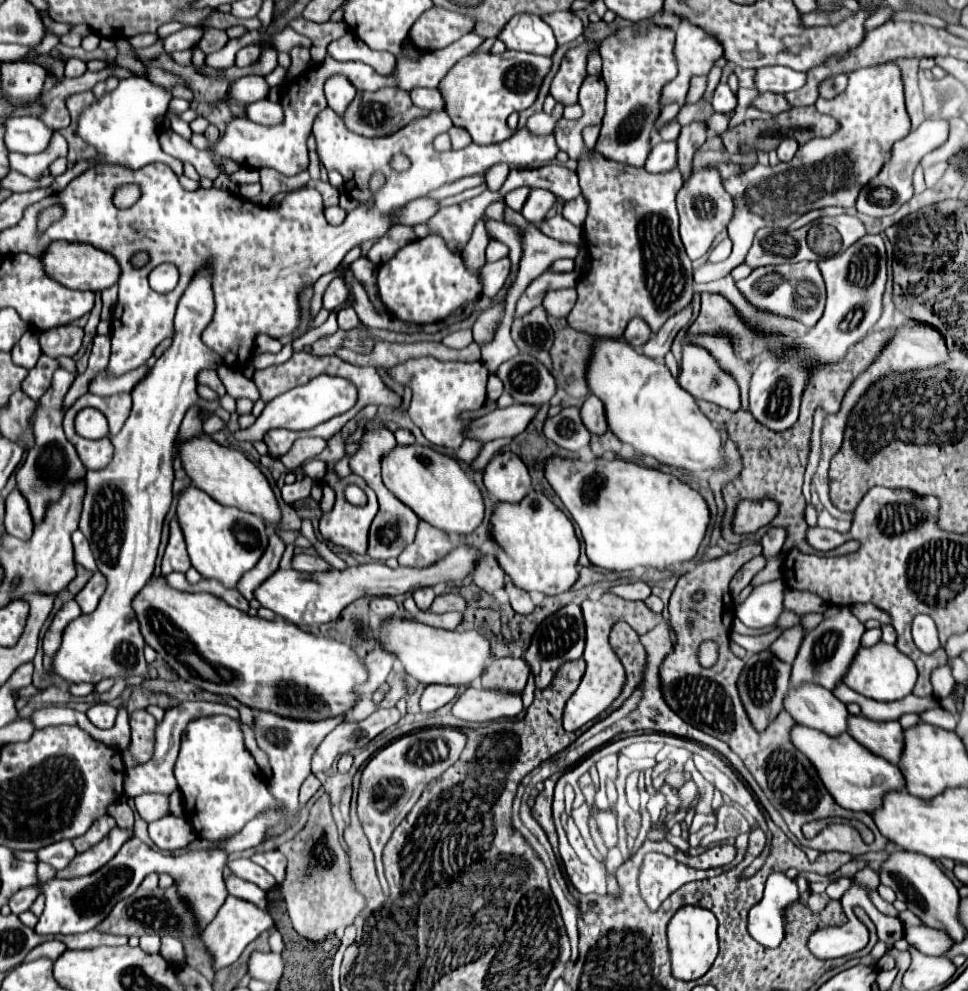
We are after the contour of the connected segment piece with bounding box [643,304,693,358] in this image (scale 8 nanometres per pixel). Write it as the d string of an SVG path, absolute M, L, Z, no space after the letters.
M693 304L685 306L683 310L679 310L677 314L673 314L657 334L653 334L649 338L649 342L643 346L643 354L649 356L649 358L663 358L669 348L671 348L671 342L673 338L677 336L677 332L687 326L687 322L691 320L691 314L693 314Z

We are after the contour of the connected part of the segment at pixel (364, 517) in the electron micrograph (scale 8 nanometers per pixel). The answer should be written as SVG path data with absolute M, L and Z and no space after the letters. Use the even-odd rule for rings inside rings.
M327 474L327 476L325 476L325 480L327 480L327 482L331 484L331 488L335 490L337 500L335 500L333 510L331 510L331 512L327 512L327 514L323 514L323 518L321 518L321 522L319 522L319 532L321 532L321 536L323 536L325 540L329 540L329 542L337 544L337 546L347 548L349 552L355 552L355 554L361 555L366 554L368 548L369 529L379 508L375 492L365 484L365 480L363 480L363 478L359 478L359 476L355 476L355 474L353 474L353 476L343 478L343 480L339 480L339 478L337 478L337 474ZM349 484L359 486L359 488L367 494L367 504L365 504L365 506L351 506L351 504L347 502L347 498L345 498L345 488L347 488Z

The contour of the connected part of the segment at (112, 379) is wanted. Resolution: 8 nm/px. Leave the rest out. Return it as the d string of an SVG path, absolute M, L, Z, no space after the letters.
M141 366L137 370L131 370L123 376L109 376L107 372L99 372L97 378L91 382L89 392L99 394L99 396L113 396L113 394L121 394L121 392L131 392L135 388L135 384L139 384L147 374L149 374L149 366Z

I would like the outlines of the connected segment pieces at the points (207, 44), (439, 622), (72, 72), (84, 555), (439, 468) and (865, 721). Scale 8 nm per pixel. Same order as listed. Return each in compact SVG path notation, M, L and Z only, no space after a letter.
M207 28L205 30L205 38L199 42L199 48L209 54L209 52L217 52L221 50L225 44L227 44L227 34L223 30L213 30L213 28Z
M412 597L404 601L404 607L419 622L435 626L435 628L445 628L445 630L455 630L463 622L461 612L447 612L447 614L433 614L433 612L421 612Z
M69 58L67 60L67 64L65 64L65 76L77 78L77 76L81 76L85 72L87 72L87 66L85 66L83 60L79 60L79 58Z
M77 530L77 532L73 534L73 548L75 548L75 562L81 564L83 568L95 572L95 570L97 570L95 558L93 558L91 548L89 548L89 542L87 542L87 538L83 536L81 530Z
M397 444L381 458L381 476L383 484L421 520L435 528L443 528L447 534L471 534L483 520L483 496L475 482L461 470L457 460L431 446Z
M849 714L847 732L873 754L889 760L891 764L899 762L899 756L903 752L903 728L897 720L875 722L861 714Z

